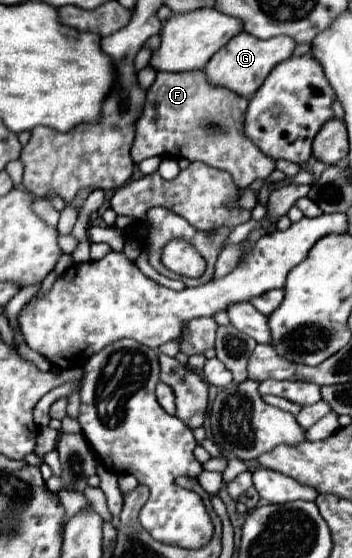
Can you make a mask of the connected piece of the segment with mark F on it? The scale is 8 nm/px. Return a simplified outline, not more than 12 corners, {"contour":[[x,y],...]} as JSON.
{"contour":[[203,70],[157,72],[131,148],[201,160],[239,188],[275,160],[247,102]]}

